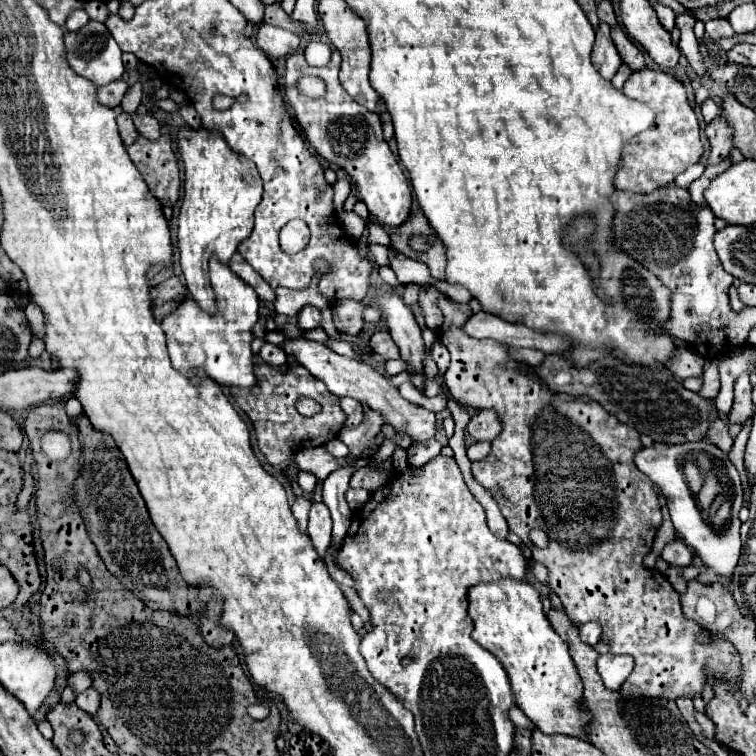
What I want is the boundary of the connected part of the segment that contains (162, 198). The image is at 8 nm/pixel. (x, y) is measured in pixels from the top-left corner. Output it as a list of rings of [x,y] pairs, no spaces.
[[[163,131],[161,139],[153,143],[147,137],[139,135],[137,141],[131,147],[127,147],[127,153],[139,169],[139,173],[143,175],[151,193],[159,199],[159,203],[175,205],[179,199],[181,181],[177,157],[171,147],[171,137]]]

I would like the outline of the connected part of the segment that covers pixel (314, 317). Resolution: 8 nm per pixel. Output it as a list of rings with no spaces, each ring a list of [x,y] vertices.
[[[305,305],[299,313],[297,313],[297,323],[303,331],[309,331],[313,327],[317,327],[321,323],[321,311],[313,305]]]

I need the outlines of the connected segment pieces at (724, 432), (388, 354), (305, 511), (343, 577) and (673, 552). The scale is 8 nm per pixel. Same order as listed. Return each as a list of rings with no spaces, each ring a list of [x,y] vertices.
[[[717,421],[715,425],[711,425],[711,429],[707,431],[707,437],[709,437],[711,443],[715,443],[725,453],[730,452],[734,443],[729,434],[728,427],[723,421]]]
[[[387,331],[373,333],[369,345],[383,359],[399,359],[399,347],[395,345],[395,341],[391,341],[391,335]]]
[[[297,499],[293,505],[293,515],[297,519],[297,525],[303,533],[307,533],[307,517],[309,517],[309,509],[311,509],[311,501],[309,499]]]
[[[331,547],[327,549],[327,569],[329,569],[329,577],[331,577],[331,579],[335,579],[337,583],[341,583],[341,585],[355,585],[353,577],[351,577],[347,571],[343,571],[343,569],[337,569],[337,567],[335,567]]]
[[[671,541],[663,547],[661,551],[663,561],[667,561],[669,565],[677,565],[677,567],[687,567],[693,561],[693,555],[689,553],[689,549],[681,543],[681,541]]]

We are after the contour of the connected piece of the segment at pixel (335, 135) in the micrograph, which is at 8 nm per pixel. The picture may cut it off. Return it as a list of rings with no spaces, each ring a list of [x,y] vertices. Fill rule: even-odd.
[[[303,51],[293,53],[287,59],[287,69],[285,69],[287,105],[293,107],[295,117],[299,121],[301,129],[305,131],[309,145],[323,159],[327,159],[329,163],[335,163],[343,171],[347,171],[351,181],[355,181],[357,197],[367,205],[369,213],[375,215],[385,229],[389,229],[389,231],[397,229],[411,213],[411,201],[413,201],[411,187],[407,185],[407,179],[405,179],[395,155],[391,153],[389,145],[383,141],[381,119],[375,113],[367,111],[363,105],[359,105],[341,87],[339,77],[337,77],[339,67],[341,67],[341,55],[337,51],[333,51],[331,61],[325,67],[307,65]],[[303,75],[315,75],[315,77],[323,79],[327,93],[319,99],[311,99],[311,97],[301,95],[297,89],[297,81]]]

